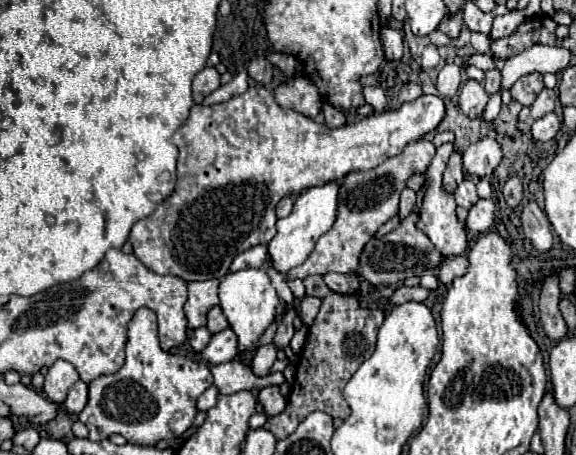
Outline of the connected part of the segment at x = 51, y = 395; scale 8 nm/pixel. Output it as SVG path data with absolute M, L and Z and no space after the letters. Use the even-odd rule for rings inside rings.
M56 361L46 377L44 377L44 387L42 391L46 393L48 399L52 399L54 403L64 403L68 389L78 381L78 373L74 369L74 365L70 365L68 361Z

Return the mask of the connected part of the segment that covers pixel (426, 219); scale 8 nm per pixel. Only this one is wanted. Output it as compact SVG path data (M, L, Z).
M444 143L438 147L436 157L432 159L430 167L426 169L424 177L424 199L422 199L422 207L420 207L420 219L418 219L418 229L422 229L430 241L434 243L436 251L446 259L446 257L454 257L454 255L462 255L468 247L468 239L466 239L466 227L458 221L456 217L456 201L454 197L442 187L442 173L446 169L448 163L448 155L454 151L452 143Z

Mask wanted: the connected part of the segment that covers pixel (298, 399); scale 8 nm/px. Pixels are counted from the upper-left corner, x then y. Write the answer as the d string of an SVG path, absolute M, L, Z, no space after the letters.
M320 275L306 277L304 285L308 295L316 295L316 291L324 291L322 307L308 331L308 341L300 353L286 411L278 413L276 417L270 417L264 425L268 431L274 433L276 439L288 437L296 429L296 425L312 411L324 411L340 419L346 419L350 415L350 407L342 397L342 389L356 373L356 369L374 353L376 335L384 321L382 309L362 309L356 297L330 291Z

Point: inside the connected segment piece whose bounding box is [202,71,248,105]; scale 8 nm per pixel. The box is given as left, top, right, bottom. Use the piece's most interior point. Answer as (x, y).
(239, 84)

